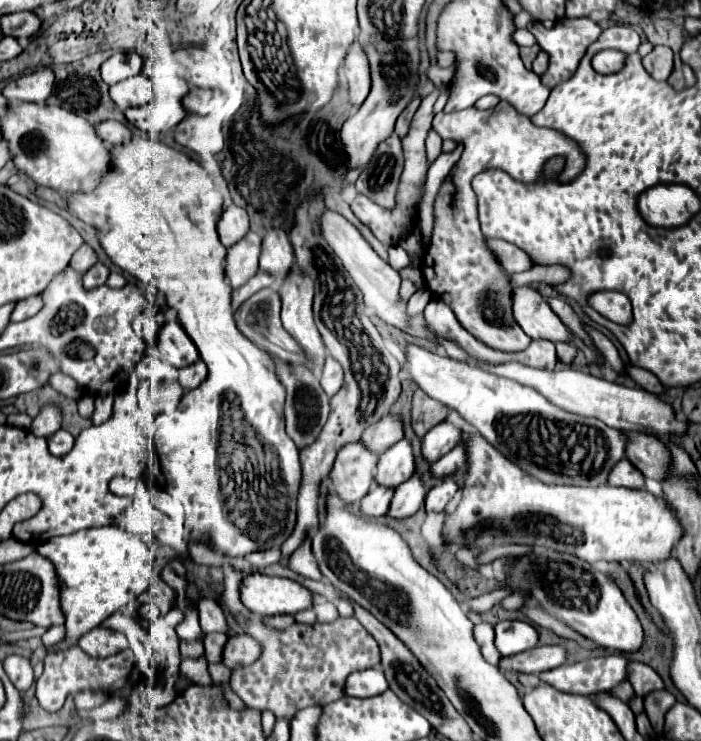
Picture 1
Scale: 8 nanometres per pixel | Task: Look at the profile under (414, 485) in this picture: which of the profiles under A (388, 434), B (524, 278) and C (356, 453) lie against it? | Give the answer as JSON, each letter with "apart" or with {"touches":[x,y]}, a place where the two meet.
{"A":"apart","B":"apart","C":"apart"}

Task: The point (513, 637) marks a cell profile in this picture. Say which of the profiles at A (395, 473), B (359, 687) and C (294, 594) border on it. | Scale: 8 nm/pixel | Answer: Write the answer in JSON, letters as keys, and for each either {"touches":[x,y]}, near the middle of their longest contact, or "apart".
{"A":"apart","B":"apart","C":"apart"}

